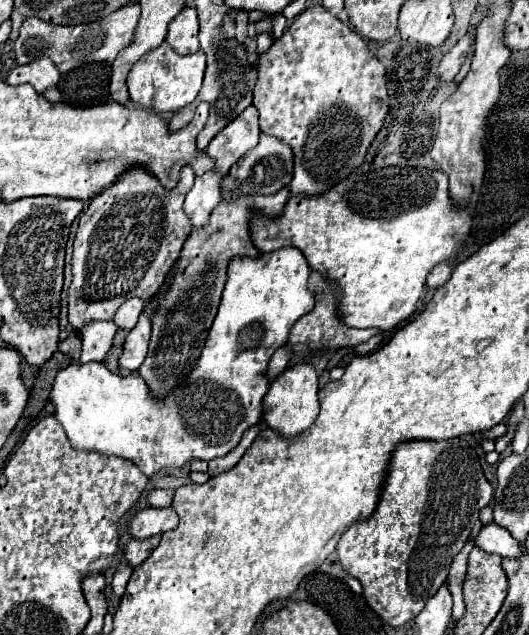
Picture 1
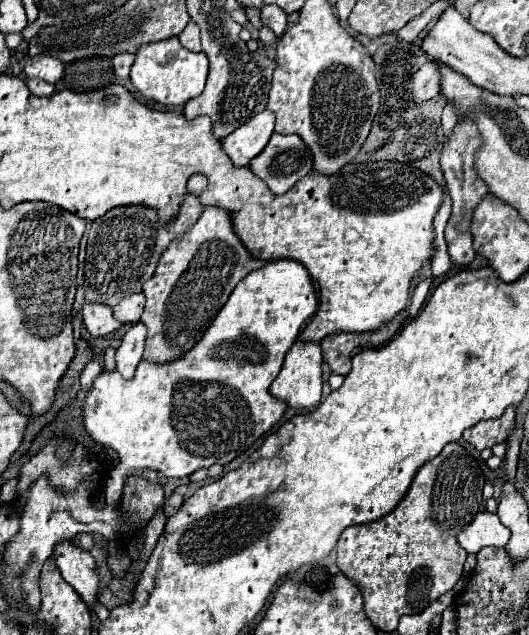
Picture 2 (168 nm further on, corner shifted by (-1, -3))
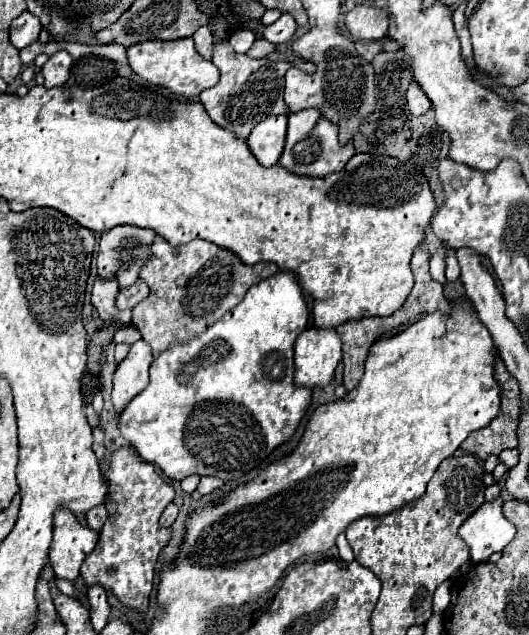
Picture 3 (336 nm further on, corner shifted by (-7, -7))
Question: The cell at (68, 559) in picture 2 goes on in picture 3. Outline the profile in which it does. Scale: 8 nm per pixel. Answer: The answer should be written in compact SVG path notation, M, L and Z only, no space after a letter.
M59 507L53 519L53 543L49 549L49 563L55 571L55 577L77 579L83 559L95 549L99 533L83 527L77 517Z

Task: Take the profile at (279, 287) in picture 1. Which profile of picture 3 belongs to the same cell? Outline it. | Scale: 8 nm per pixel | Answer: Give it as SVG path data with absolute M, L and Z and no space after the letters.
M289 271L257 283L229 315L185 343L171 343L151 363L149 387L117 417L121 435L145 461L159 465L171 481L183 481L189 475L211 475L227 483L255 469L279 445L291 441L311 405L313 391L295 385L293 363L293 343L305 331L307 321L309 311L301 287Z

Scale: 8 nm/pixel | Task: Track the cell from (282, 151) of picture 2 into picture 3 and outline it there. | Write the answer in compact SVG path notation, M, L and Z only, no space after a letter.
M303 109L299 113L289 115L289 131L287 131L287 143L285 151L279 159L279 165L285 165L289 171L311 175L311 177L323 177L335 171L341 171L345 163L355 155L355 145L349 141L345 145L339 143L339 125L329 121L321 115L319 109Z

